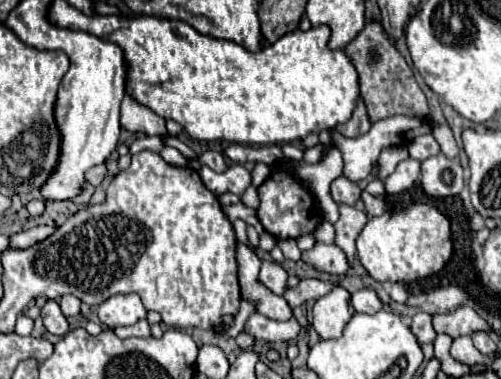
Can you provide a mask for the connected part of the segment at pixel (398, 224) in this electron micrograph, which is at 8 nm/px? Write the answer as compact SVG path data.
M412 204L396 214L386 212L382 216L370 218L356 238L356 248L360 264L380 284L414 282L442 270L442 266L450 260L450 222L430 204Z

